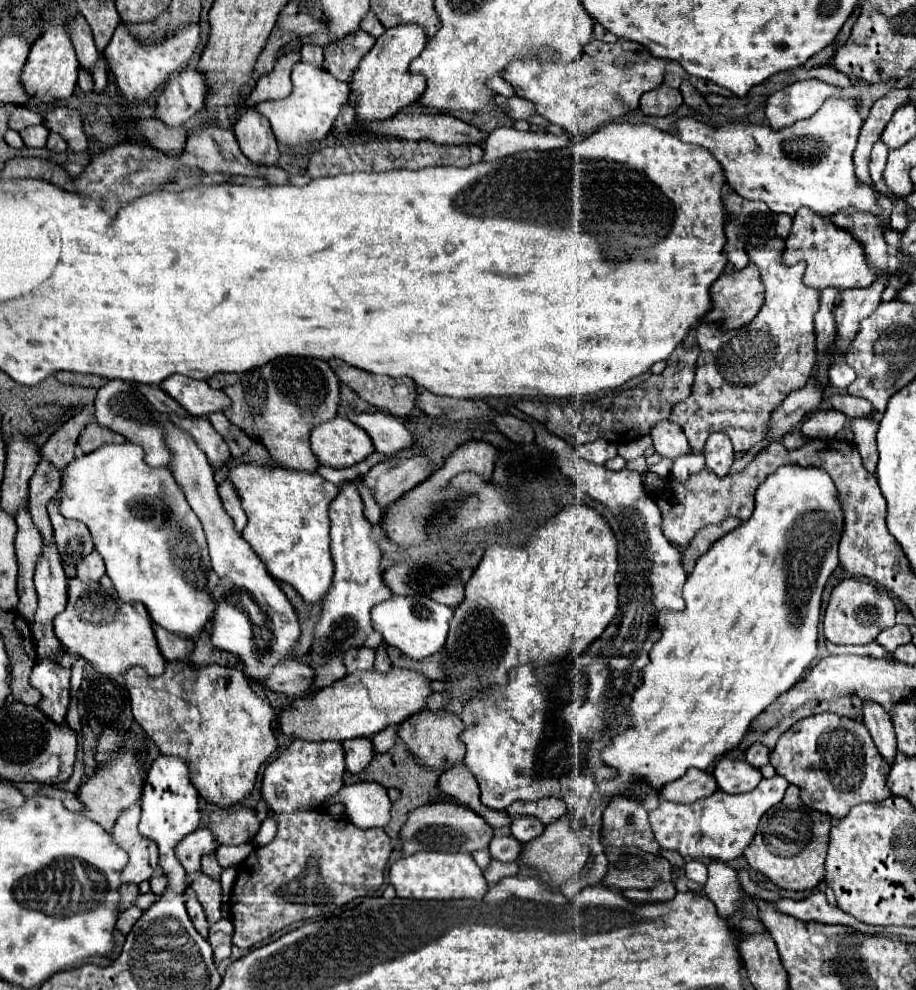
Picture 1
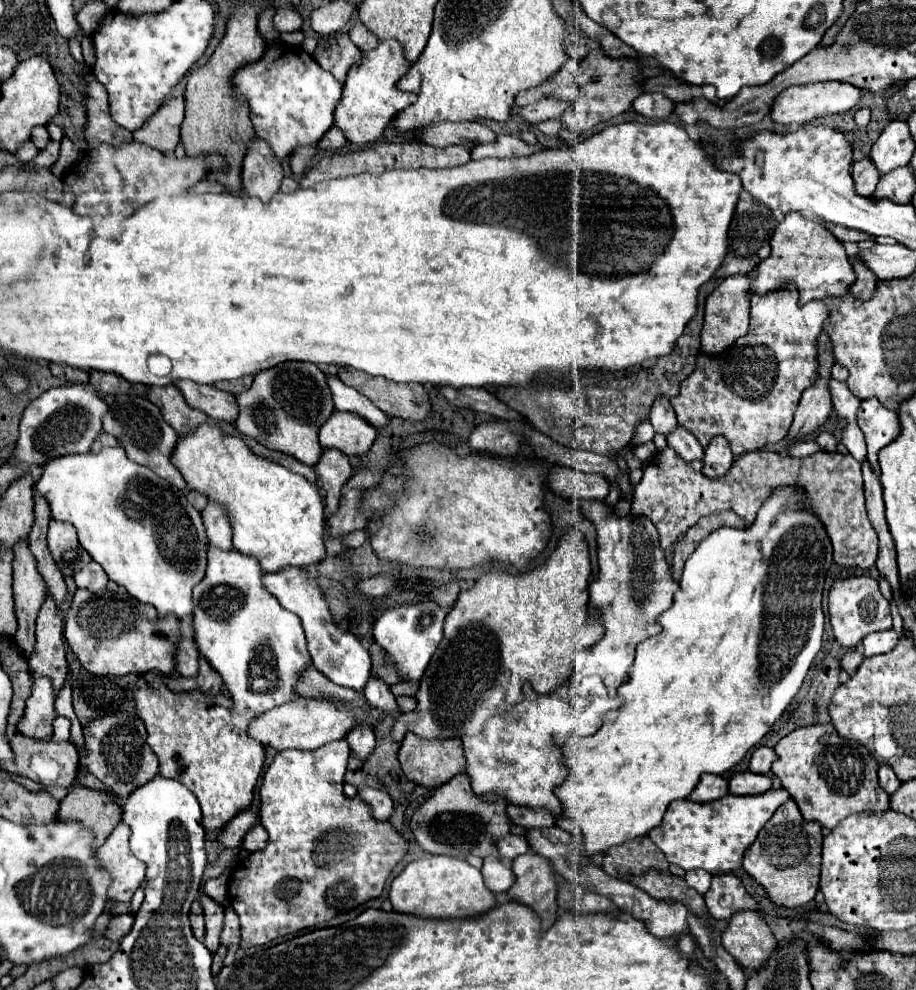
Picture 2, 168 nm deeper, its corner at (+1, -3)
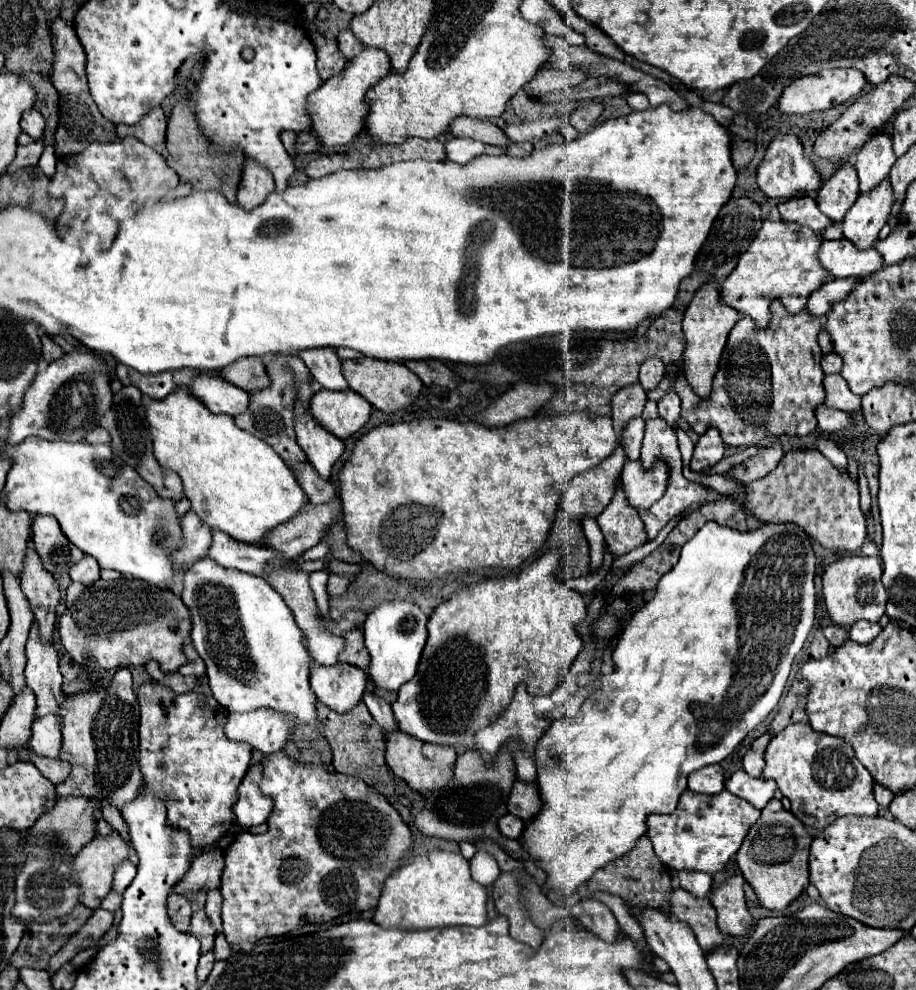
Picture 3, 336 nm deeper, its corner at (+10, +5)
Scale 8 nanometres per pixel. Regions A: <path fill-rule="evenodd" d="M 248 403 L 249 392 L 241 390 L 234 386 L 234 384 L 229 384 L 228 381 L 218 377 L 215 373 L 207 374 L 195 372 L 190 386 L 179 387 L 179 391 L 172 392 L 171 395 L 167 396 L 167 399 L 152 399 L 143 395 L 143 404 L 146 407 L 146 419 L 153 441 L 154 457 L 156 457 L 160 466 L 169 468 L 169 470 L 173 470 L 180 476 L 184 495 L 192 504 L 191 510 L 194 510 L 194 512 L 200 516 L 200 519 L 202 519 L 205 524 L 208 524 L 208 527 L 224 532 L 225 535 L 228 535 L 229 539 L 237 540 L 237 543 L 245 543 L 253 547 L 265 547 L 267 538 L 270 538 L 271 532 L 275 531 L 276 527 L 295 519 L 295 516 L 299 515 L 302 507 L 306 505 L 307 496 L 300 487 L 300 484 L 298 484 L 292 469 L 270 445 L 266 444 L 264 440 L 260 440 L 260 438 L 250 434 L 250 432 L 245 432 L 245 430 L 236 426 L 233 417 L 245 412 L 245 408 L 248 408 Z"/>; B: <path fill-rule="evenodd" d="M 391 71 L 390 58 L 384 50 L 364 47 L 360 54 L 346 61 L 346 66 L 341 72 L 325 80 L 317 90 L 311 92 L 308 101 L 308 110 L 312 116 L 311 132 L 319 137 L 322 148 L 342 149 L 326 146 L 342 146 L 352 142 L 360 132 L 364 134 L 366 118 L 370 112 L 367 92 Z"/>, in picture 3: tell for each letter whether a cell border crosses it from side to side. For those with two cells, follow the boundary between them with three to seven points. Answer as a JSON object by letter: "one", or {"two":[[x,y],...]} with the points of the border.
{"A":{"two":[[187,387],[213,413],[227,413],[232,417]]},"B":"one"}

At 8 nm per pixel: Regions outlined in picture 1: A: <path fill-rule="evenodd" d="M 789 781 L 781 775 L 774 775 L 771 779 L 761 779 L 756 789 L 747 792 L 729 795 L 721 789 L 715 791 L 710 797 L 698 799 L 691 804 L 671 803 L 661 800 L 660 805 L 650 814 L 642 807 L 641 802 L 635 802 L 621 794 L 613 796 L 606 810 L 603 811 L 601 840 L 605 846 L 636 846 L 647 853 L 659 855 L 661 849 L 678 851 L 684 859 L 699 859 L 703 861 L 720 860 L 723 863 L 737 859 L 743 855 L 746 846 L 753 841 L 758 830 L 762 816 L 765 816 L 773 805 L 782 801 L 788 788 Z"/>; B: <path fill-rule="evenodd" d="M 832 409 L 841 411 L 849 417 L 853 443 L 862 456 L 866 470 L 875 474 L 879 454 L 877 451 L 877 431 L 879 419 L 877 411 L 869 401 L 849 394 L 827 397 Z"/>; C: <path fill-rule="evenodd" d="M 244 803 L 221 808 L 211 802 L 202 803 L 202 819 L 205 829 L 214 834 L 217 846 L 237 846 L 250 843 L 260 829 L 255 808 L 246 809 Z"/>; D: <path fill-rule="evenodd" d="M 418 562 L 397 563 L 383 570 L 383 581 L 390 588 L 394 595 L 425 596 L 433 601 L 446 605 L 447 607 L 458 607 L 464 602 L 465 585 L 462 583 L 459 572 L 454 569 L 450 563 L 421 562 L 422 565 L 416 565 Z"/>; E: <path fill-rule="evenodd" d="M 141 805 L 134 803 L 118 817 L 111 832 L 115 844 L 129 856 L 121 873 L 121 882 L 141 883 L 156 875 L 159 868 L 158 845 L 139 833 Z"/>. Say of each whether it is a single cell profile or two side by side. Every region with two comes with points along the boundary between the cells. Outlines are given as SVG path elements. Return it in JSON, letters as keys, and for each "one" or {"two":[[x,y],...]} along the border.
{"A":{"two":[[649,814],[648,819],[654,839],[661,848]]},"B":{"two":[[877,417],[868,415],[854,416],[849,419]]},"C":"one","D":"one","E":"one"}

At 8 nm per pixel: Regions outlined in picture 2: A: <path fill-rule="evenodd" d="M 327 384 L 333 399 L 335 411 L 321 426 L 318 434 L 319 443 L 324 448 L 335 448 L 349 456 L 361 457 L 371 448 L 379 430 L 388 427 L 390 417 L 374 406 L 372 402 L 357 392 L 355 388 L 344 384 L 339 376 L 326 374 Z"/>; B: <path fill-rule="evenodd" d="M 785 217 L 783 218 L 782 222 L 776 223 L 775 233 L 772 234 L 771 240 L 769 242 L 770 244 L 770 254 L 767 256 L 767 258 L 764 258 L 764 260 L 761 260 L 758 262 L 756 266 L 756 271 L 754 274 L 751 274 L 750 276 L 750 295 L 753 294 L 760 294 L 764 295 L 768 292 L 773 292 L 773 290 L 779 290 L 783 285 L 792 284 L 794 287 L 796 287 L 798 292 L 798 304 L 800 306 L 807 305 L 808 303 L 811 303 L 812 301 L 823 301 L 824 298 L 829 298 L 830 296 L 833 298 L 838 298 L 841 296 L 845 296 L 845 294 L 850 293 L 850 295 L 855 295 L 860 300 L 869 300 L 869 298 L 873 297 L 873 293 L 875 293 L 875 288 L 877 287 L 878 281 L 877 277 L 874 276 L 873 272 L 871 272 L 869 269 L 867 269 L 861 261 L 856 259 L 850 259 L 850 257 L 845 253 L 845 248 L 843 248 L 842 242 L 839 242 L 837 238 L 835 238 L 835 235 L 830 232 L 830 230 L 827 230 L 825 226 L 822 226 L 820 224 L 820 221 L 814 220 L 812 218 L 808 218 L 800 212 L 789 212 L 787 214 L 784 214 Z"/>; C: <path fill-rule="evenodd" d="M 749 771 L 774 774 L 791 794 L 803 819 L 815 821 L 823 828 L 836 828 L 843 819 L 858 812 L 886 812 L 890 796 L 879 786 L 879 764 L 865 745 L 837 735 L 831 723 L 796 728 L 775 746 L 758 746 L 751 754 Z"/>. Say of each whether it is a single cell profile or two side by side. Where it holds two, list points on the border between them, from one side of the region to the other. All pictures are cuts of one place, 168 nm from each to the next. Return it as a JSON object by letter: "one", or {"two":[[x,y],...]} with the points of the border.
{"A":{"two":[[335,409],[358,414],[368,423],[379,429]]},"B":{"two":[[851,260],[855,279],[849,287],[850,292]]},"C":{"two":[[774,748],[773,750],[777,758],[770,766],[769,771],[771,773]]}}

